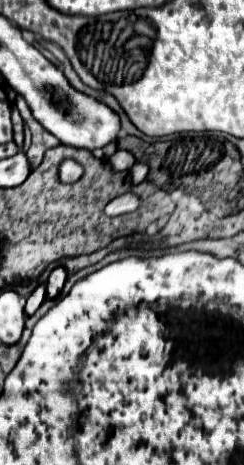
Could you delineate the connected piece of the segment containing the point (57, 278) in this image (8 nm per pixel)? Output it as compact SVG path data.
M55 268L55 270L51 272L51 276L49 276L49 280L47 280L47 298L49 298L49 300L59 296L59 292L61 292L61 288L63 288L63 284L65 284L65 278L67 278L67 274L65 274L63 268Z

